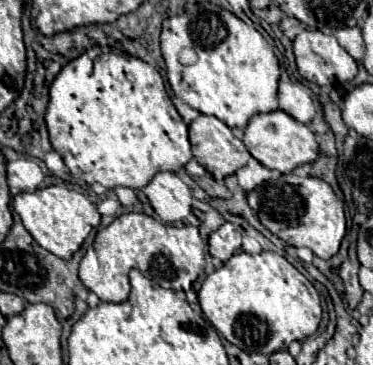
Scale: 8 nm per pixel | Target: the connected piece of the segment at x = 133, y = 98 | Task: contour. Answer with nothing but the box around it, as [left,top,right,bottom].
[45,46,193,190]

